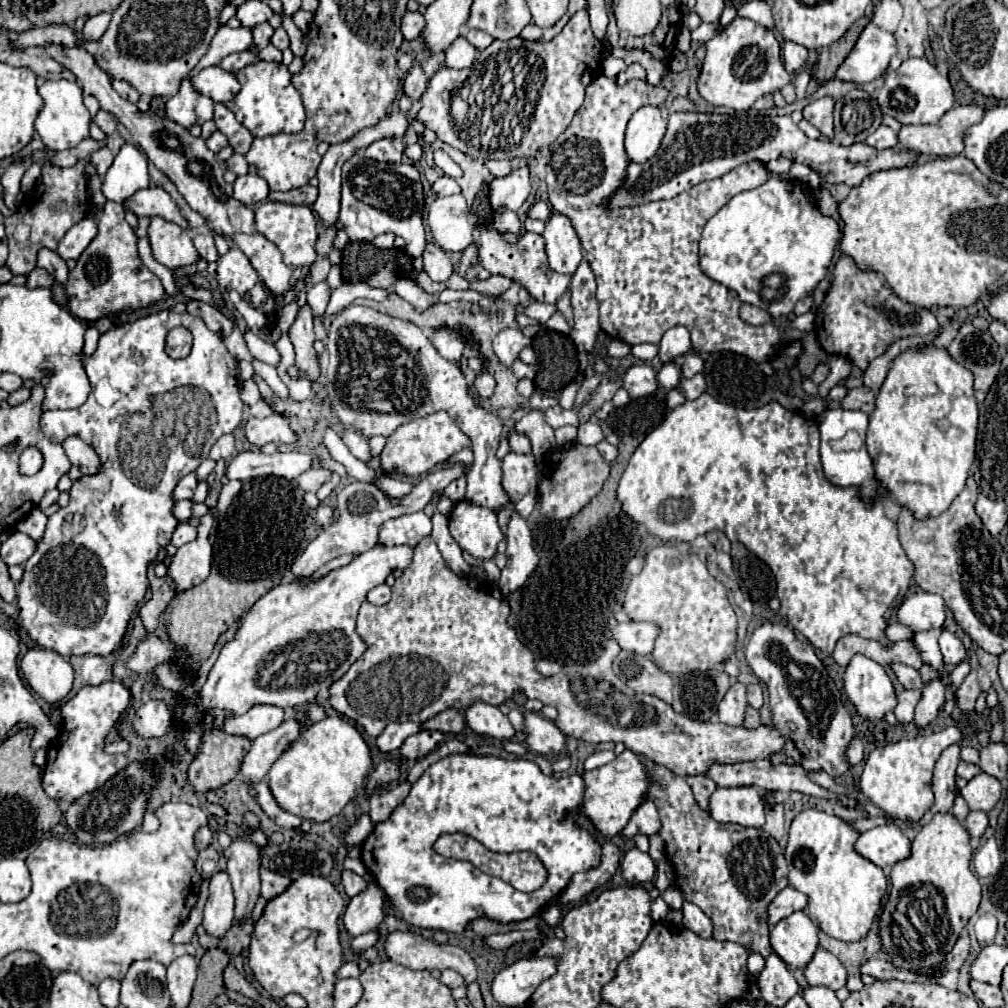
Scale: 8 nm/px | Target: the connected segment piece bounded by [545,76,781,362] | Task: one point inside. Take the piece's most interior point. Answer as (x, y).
(645, 260)

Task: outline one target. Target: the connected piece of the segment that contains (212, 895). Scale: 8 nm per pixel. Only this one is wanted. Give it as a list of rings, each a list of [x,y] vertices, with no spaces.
[[[219,870],[211,876],[209,882],[209,900],[205,906],[203,928],[213,936],[223,936],[233,922],[233,908],[235,896],[229,874],[225,870]]]

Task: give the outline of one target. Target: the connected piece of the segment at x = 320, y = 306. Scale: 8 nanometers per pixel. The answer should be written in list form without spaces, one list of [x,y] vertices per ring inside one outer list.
[[[327,282],[311,286],[307,292],[307,304],[309,304],[313,316],[317,316],[319,320],[325,320],[325,310],[327,310],[329,298],[331,298],[331,288]]]

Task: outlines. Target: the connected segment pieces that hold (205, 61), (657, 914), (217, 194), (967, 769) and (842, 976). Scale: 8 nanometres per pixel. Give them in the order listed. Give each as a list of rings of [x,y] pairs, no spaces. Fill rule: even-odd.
[[[221,26],[217,30],[217,34],[213,36],[213,42],[211,42],[207,54],[201,58],[201,62],[197,64],[197,68],[193,68],[193,72],[189,76],[193,76],[195,72],[199,72],[199,70],[203,70],[207,66],[219,64],[227,54],[243,52],[243,50],[249,50],[249,52],[257,54],[251,30],[249,28],[237,28],[237,30],[233,30],[229,26]]]
[[[659,896],[659,898],[651,904],[651,918],[653,918],[653,922],[665,922],[667,912],[669,912],[669,908],[667,908],[667,904],[663,902],[663,898]]]
[[[53,44],[53,48],[45,48],[45,54],[51,56],[53,60],[57,60],[59,64],[63,64],[69,72],[73,72],[77,78],[77,84],[81,84],[83,94],[95,96],[99,100],[101,110],[113,114],[133,134],[135,142],[147,154],[147,158],[163,174],[167,174],[171,178],[171,182],[177,186],[177,190],[183,194],[183,198],[187,200],[187,204],[193,210],[197,210],[209,222],[213,222],[213,230],[217,234],[231,236],[237,232],[255,232],[253,210],[233,198],[233,186],[225,182],[223,168],[221,168],[219,160],[215,158],[215,154],[205,146],[203,138],[191,136],[187,128],[173,124],[167,118],[159,118],[153,112],[139,112],[135,104],[121,98],[113,90],[109,76],[95,64],[93,56],[85,48],[61,48],[61,46]]]
[[[959,762],[959,766],[957,766],[957,776],[961,776],[961,778],[965,778],[965,780],[971,780],[973,776],[977,776],[981,770],[977,768],[977,764],[967,764],[967,762]]]
[[[819,948],[813,960],[805,966],[805,978],[811,986],[827,986],[831,990],[839,990],[847,982],[845,966],[827,950]]]

